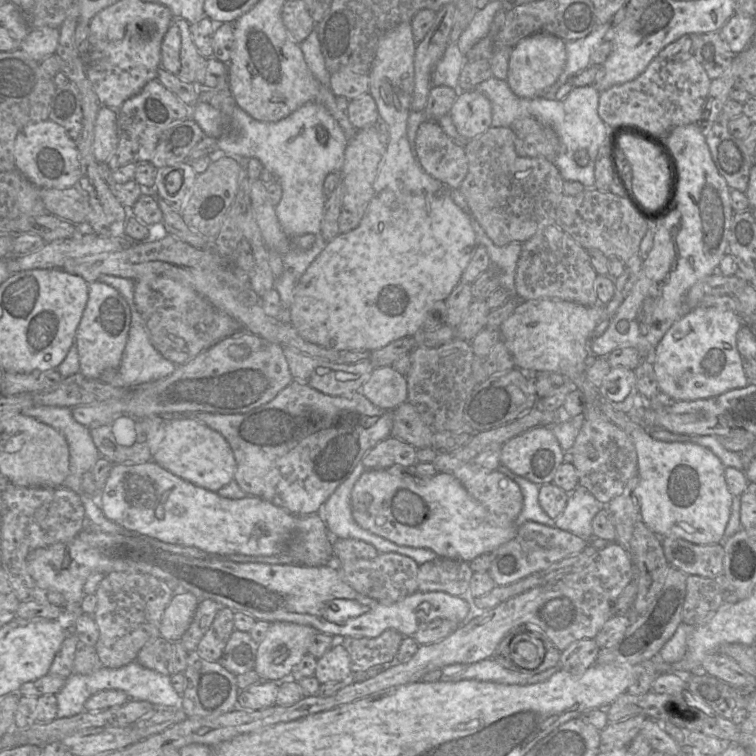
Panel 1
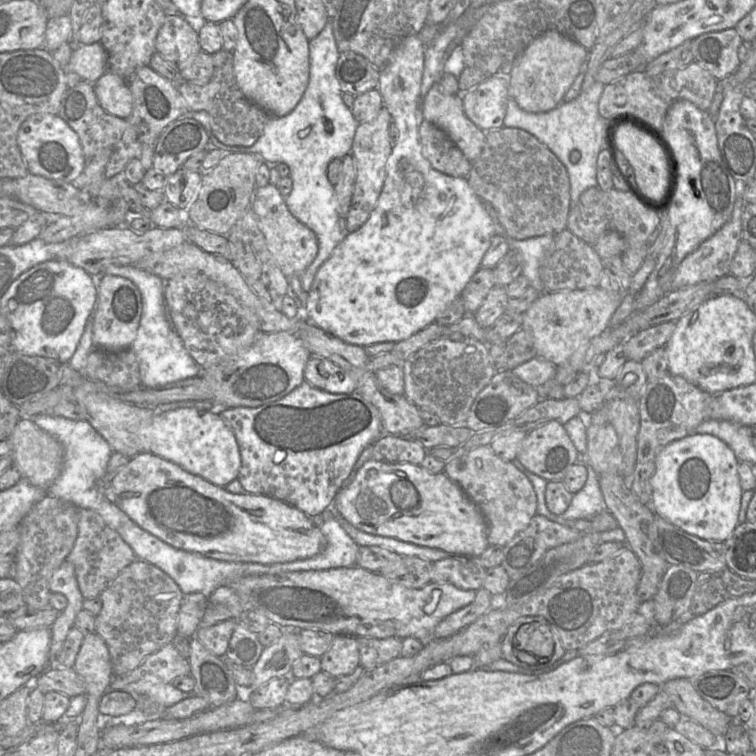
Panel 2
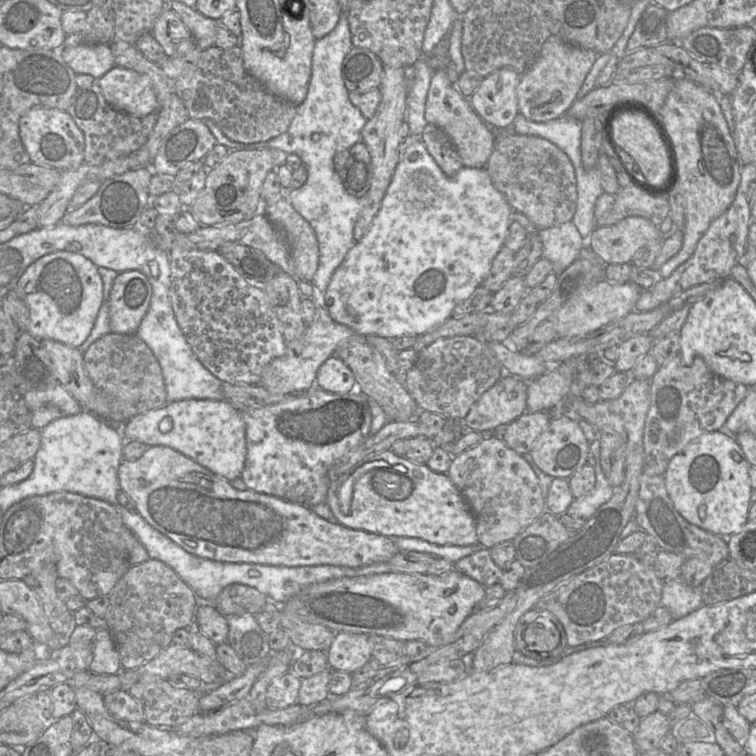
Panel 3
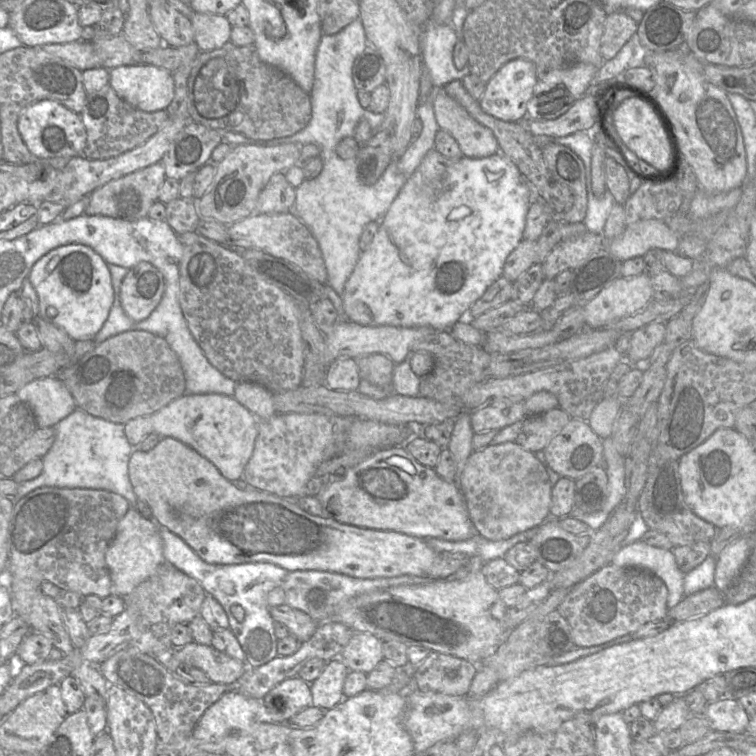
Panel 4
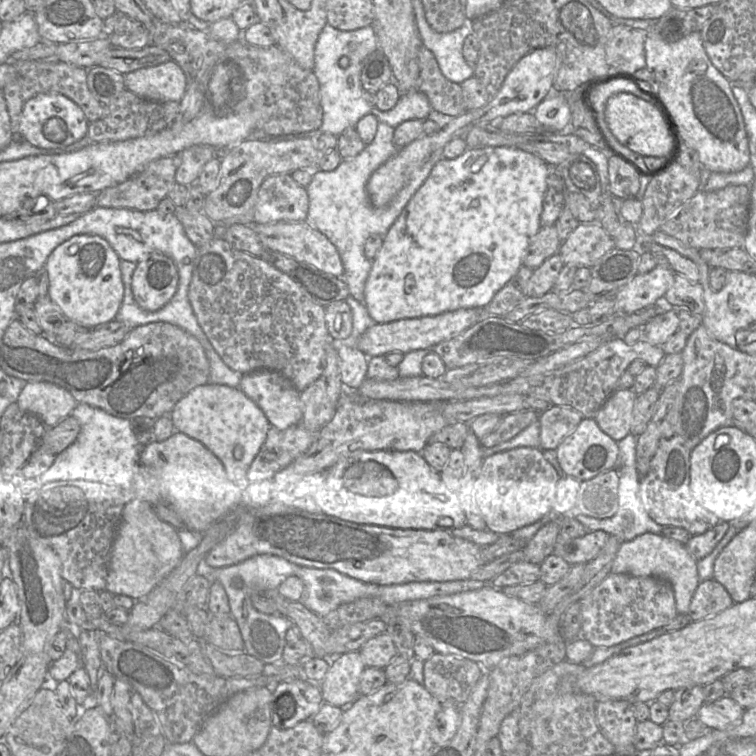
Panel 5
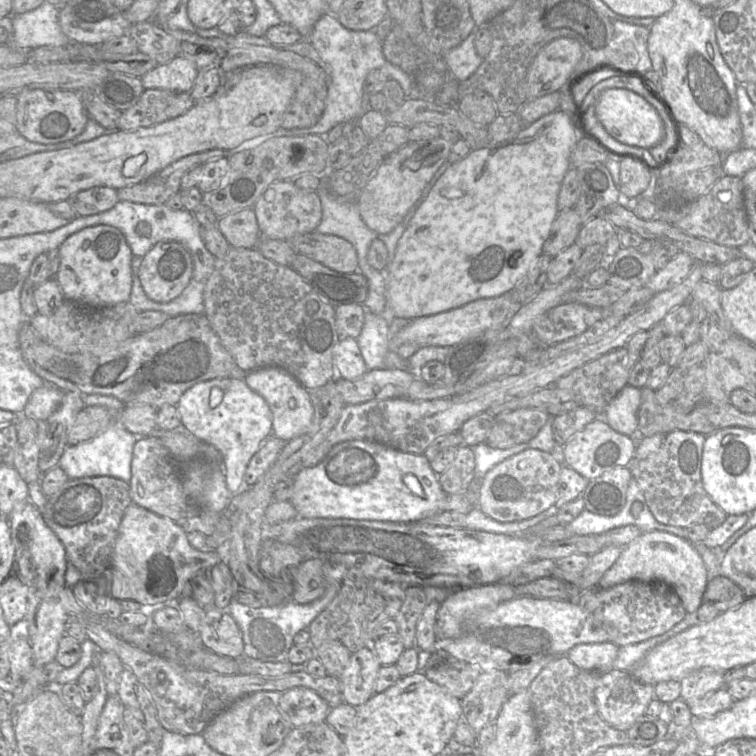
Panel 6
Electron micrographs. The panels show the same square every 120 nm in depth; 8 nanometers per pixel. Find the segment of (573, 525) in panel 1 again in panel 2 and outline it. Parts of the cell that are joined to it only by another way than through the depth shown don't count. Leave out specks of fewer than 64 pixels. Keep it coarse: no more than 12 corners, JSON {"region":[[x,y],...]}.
{"region":[[586,465],[584,487],[573,494],[565,520],[577,520],[604,508],[599,475]]}

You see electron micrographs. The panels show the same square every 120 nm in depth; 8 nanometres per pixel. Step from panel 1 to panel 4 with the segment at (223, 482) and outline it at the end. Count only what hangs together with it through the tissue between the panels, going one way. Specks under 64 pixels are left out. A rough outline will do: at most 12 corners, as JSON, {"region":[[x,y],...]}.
{"region":[[184,394],[124,424],[135,448],[173,437],[229,481],[243,476],[258,418],[233,396]]}

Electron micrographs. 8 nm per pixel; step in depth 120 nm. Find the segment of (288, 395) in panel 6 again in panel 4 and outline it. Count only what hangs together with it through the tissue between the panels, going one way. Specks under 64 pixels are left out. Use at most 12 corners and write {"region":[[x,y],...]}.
{"region":[[237,383],[233,397],[258,419],[277,413],[273,392]]}

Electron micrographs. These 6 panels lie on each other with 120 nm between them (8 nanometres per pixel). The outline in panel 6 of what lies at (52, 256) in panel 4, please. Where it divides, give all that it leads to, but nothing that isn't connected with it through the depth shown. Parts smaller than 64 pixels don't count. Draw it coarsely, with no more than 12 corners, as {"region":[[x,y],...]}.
{"region":[[97,225],[58,248],[65,299],[127,302],[133,254],[115,227]]}

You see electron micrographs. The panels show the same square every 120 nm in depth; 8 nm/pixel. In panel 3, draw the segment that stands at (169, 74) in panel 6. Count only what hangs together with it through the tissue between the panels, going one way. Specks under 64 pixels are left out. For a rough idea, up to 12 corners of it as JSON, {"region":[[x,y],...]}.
{"region":[[115,65],[97,80],[134,116],[160,108],[149,76]]}

